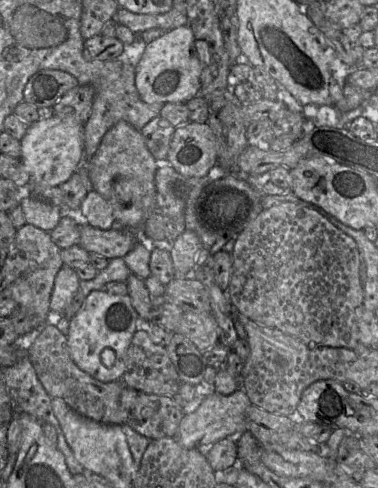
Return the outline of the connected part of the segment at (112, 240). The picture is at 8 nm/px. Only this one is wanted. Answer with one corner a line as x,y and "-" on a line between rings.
88,223
80,226
80,245
89,253
96,253
111,260
123,258
137,244
134,232
129,229
101,230

